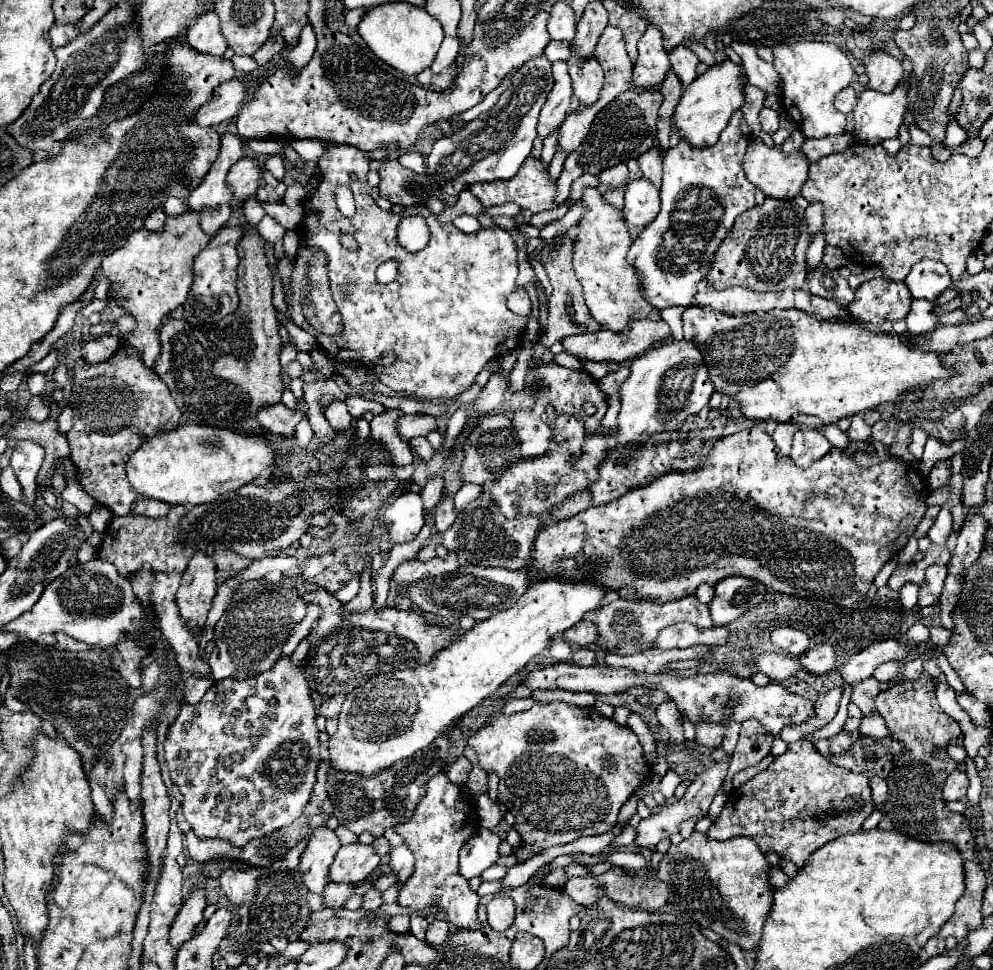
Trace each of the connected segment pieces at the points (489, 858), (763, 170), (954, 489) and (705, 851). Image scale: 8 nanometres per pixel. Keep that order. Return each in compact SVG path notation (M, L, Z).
M478 828L460 850L460 876L466 880L480 876L498 860L498 846L500 838L494 832Z
M754 138L748 144L742 168L744 168L746 176L748 176L748 180L756 188L760 188L766 196L788 200L788 198L794 198L796 194L800 194L800 190L802 190L802 186L804 186L804 182L808 178L808 164L810 164L810 160L802 154L802 150L786 154L780 146L770 148L760 138Z
M954 474L950 478L950 482L938 490L934 490L930 496L928 496L928 506L934 506L934 504L950 504L952 508L952 520L954 520L954 528L960 530L962 526L962 520L964 520L964 506L962 506L962 484L964 484L964 478L960 474Z
M692 832L690 838L670 846L670 850L664 854L664 858L658 864L656 876L668 886L668 892L670 892L668 902L678 912L686 912L702 928L714 930L728 942L738 944L742 950L758 948L766 916L770 914L770 908L772 908L774 886L770 884L770 864L752 838L740 836L728 842L716 842L716 840L710 840L706 834Z

